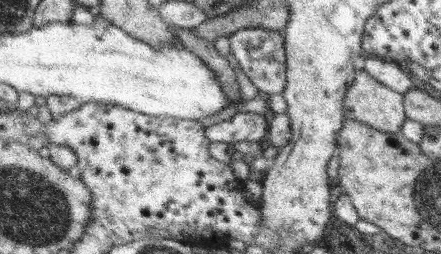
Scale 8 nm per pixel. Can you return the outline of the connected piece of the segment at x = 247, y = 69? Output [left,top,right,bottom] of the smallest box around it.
[227,28,286,94]

